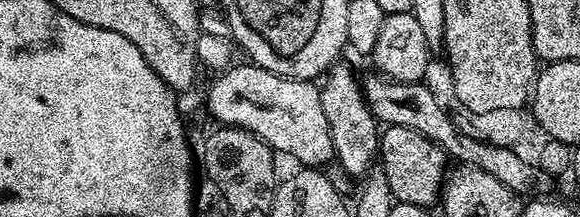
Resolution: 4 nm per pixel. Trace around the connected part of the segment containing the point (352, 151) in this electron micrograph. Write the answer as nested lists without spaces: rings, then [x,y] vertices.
[[[337,60],[329,67],[324,75],[325,83],[320,83],[321,103],[323,104],[323,116],[327,116],[327,128],[331,136],[331,144],[335,155],[336,165],[341,165],[354,180],[360,179],[369,173],[379,154],[379,123],[373,117],[371,108],[365,103],[365,91],[362,79],[353,75],[353,70],[344,60]]]

